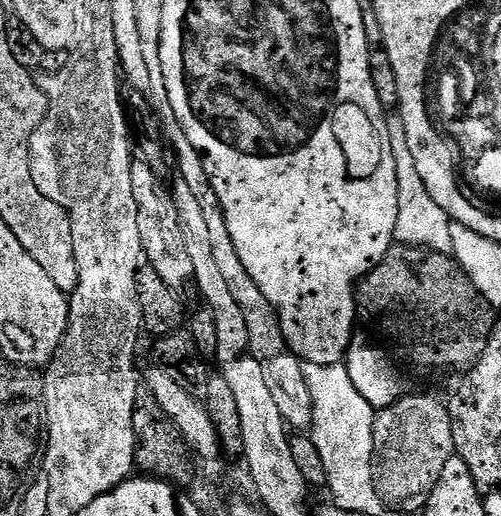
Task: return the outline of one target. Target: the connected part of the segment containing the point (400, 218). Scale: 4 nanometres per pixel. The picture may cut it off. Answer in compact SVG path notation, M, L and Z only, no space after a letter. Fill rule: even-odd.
M401 113L386 114L385 127L388 128L389 143L396 161L397 178L397 222L395 239L404 246L418 246L421 250L435 250L441 254L453 255L451 219L434 200L424 186L416 162L409 151L407 132Z

